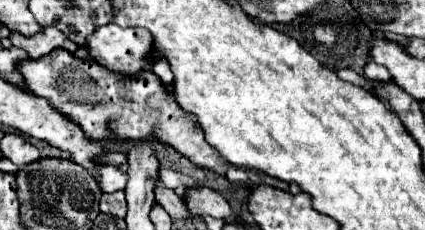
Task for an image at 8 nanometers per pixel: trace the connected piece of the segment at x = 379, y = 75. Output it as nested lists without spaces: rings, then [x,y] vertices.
[[[368,63],[366,69],[364,69],[364,73],[366,73],[366,77],[372,79],[372,81],[388,81],[388,79],[390,79],[388,71],[384,71],[384,67],[380,67],[380,65],[376,65],[376,63]]]

